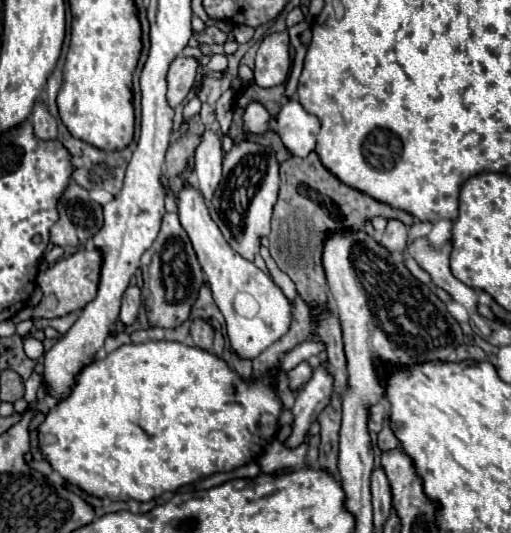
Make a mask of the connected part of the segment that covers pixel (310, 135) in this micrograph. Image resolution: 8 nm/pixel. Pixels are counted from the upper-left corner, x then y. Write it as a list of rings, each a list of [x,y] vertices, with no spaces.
[[[297,97],[281,107],[277,117],[277,133],[283,145],[297,157],[307,157],[315,149],[321,123],[315,115],[309,115]]]

